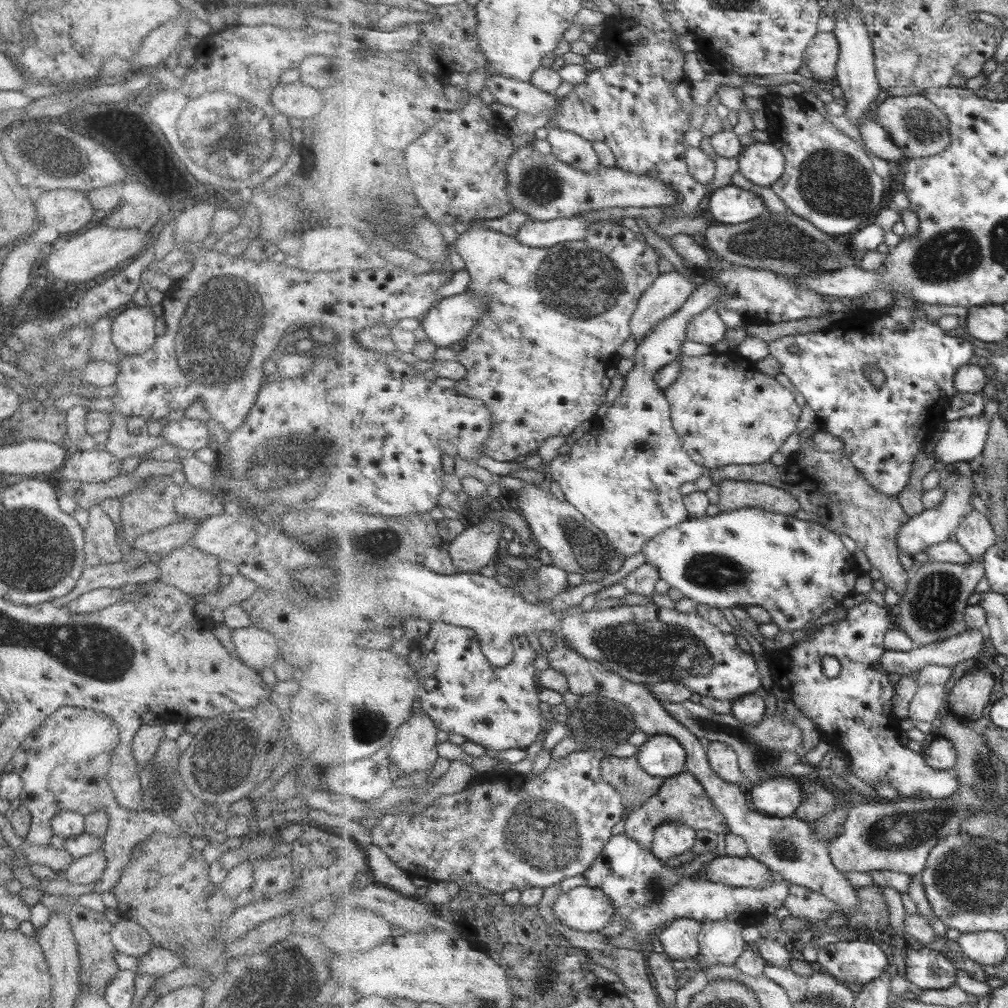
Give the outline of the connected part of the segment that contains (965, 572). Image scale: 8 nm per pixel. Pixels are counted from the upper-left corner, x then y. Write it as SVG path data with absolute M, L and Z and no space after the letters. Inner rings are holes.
M984 558L975 559L972 564L949 562L928 562L915 569L910 579L910 589L902 598L899 627L906 631L920 646L930 646L947 638L957 637L969 629L966 621L968 600L976 594L978 584L987 577Z

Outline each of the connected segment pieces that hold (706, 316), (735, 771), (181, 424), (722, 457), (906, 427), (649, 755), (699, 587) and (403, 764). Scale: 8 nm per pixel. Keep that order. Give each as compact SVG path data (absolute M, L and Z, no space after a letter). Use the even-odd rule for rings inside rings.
M710 307L692 320L687 335L689 340L712 346L727 338L729 330L725 320L722 319L721 312Z
M712 742L708 749L708 756L713 769L724 780L734 784L744 785L746 783L739 754L734 747L722 742Z
M186 417L174 420L163 427L161 436L167 442L185 450L200 450L213 445L213 439L206 423Z
M728 350L725 353L711 352L700 356L682 355L682 376L678 378L678 382L674 386L665 389L666 396L670 399L673 406L674 424L677 426L678 432L682 435L682 441L685 442L686 449L693 455L694 460L700 463L702 467L707 469L720 469L722 467L730 467L731 465L754 465L765 464L773 460L774 454L780 451L780 448L788 442L788 438L798 430L798 422L802 416L802 408L796 402L796 396L784 384L784 381L778 382L776 377L764 374L755 366L755 362L746 358L741 354L740 350Z
M894 292L893 306L890 306L884 310L876 310L877 316L866 316L862 320L860 317L846 317L844 322L834 323L826 329L813 330L807 333L798 333L795 335L788 335L780 339L776 339L770 344L771 355L780 360L782 372L788 376L788 379L799 389L803 396L807 399L809 406L816 412L817 419L823 424L824 430L828 430L831 434L838 436L844 442L843 454L853 460L856 463L858 469L865 474L866 479L874 485L879 491L886 493L892 497L902 496L902 492L910 485L910 479L914 474L914 469L917 468L917 459L920 458L921 450L926 448L926 443L932 440L934 433L947 424L945 414L948 404L952 402L952 398L959 393L957 386L958 371L964 365L970 365L976 359L976 355L979 354L979 350L968 341L968 338L950 336L946 334L945 330L942 330L937 323L922 320L922 318L916 317L914 314L914 304L919 304L918 298L912 298L912 296L906 296L904 292ZM798 345L798 352L790 352L790 348ZM866 365L876 365L886 374L886 380L882 386L875 386L864 368Z
M672 735L651 737L636 754L650 774L660 778L677 777L688 772L689 750Z
M750 507L690 518L648 541L643 554L648 556L648 564L662 572L662 579L696 603L718 609L762 606L772 613L780 630L790 633L806 628L812 619L842 605L844 597L856 594L858 577L863 573L854 553L842 542L842 536L829 527L794 515Z
M414 710L413 716L401 727L384 758L396 764L406 776L416 772L428 772L436 766L441 754L438 732L441 729L426 713L426 710Z

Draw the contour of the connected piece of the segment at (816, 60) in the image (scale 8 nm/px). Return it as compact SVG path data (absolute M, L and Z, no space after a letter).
M822 32L810 45L809 52L806 52L805 63L815 78L820 78L828 84L838 76L841 52L841 42L836 32Z

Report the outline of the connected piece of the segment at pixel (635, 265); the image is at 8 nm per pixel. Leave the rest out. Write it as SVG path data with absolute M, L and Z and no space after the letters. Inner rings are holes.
M480 220L472 222L470 230L460 235L457 240L457 246L453 248L466 262L468 272L472 274L472 285L470 292L476 292L482 302L486 302L489 308L489 314L486 314L477 325L477 328L467 338L464 343L464 349L458 353L458 360L468 368L468 377L462 379L454 388L468 396L468 398L478 398L486 402L493 411L494 419L493 432L490 435L490 442L486 445L486 453L491 459L501 462L516 462L520 456L530 456L536 453L538 448L552 436L571 436L578 426L589 424L597 418L598 410L608 402L607 389L604 388L604 380L608 374L608 368L618 361L618 350L632 338L633 334L633 316L637 313L642 298L646 291L662 276L660 270L660 258L662 254L648 244L644 234L636 233L634 230L619 224L619 222L600 221L590 227L590 233L587 238L578 242L566 242L552 248L540 248L525 246L512 236L506 236L499 231L484 228Z

